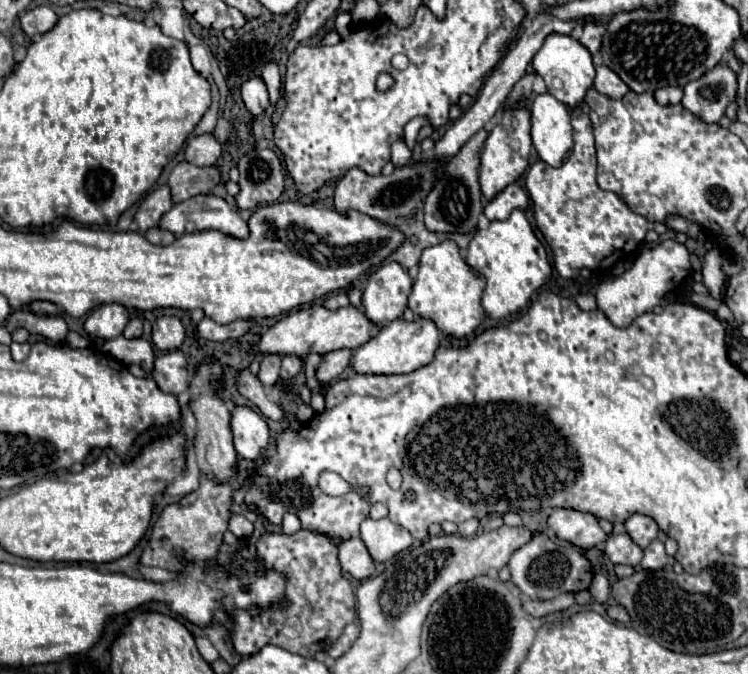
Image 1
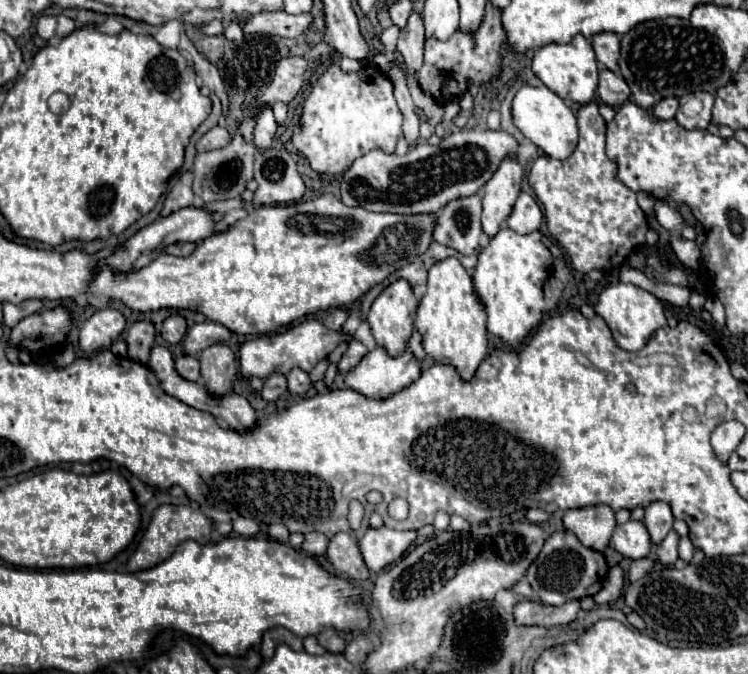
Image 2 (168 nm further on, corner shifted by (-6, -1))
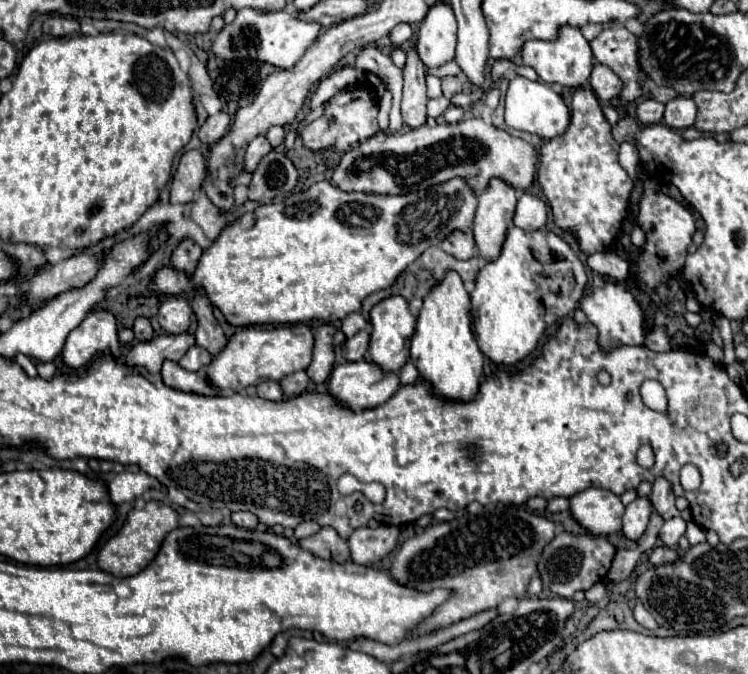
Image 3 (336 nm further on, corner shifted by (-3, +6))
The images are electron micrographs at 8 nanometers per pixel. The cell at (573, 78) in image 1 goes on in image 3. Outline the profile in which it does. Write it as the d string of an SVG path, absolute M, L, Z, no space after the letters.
M564 26L560 32L560 38L554 42L528 40L522 46L522 60L526 66L532 66L536 70L540 80L544 80L548 84L560 84L566 88L584 86L594 68L594 56L592 56L588 40L582 36L580 28L572 28L572 26Z

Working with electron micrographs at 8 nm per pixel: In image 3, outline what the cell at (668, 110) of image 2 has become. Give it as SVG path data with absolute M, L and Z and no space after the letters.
M654 98L644 100L636 108L636 118L642 124L658 124L658 122L662 122L662 116L664 116L664 104Z

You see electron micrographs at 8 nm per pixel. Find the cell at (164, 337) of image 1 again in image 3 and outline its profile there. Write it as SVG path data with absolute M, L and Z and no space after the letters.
M168 298L162 302L158 312L158 322L168 334L182 334L190 326L192 308L184 298Z

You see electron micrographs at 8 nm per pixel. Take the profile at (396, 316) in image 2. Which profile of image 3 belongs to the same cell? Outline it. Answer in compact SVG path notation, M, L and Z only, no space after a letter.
M390 296L378 302L372 312L370 312L370 322L372 322L372 334L370 334L370 358L374 364L384 368L386 372L400 370L402 364L408 358L408 348L410 348L410 338L414 334L414 324L416 318L410 312L408 302L404 296Z

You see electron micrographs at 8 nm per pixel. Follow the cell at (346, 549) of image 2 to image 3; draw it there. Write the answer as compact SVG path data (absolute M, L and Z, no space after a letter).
M320 528L314 536L308 536L300 540L300 546L314 556L320 556L324 560L332 560L338 564L344 564L350 560L350 548L344 538L334 528Z

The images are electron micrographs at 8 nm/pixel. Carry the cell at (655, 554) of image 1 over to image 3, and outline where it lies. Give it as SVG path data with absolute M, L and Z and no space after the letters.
M676 516L676 518L672 518L672 520L666 520L664 526L662 526L662 530L660 530L660 534L658 534L658 536L660 536L660 542L662 542L664 546L668 546L668 548L676 548L678 538L684 534L684 530L686 530L684 518Z

